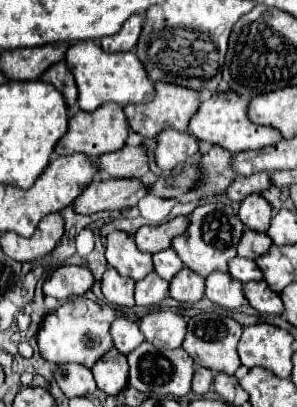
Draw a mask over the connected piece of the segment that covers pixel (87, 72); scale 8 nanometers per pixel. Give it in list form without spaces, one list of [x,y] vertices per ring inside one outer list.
[[[80,41],[68,49],[66,65],[70,65],[70,71],[76,77],[78,105],[82,111],[94,111],[108,101],[124,107],[128,103],[148,103],[150,99],[154,99],[154,83],[148,79],[148,73],[134,51],[106,53],[92,41]]]

